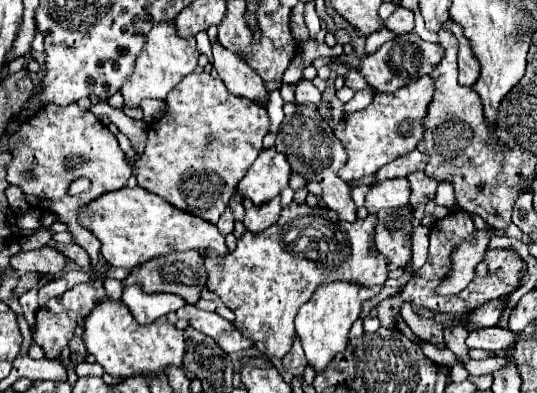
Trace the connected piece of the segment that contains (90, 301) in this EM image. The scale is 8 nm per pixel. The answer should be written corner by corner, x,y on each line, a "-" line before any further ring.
88,281
88,283
80,283
80,285
72,287
70,291
66,291
60,297
50,299
44,307
38,309
34,341
44,349
48,359
56,359
60,355
60,351
68,345
70,337
74,335
74,329
78,327
78,321
84,315
88,315
88,311
92,311
92,307
96,305
96,299
100,299
100,295
106,295
102,281

